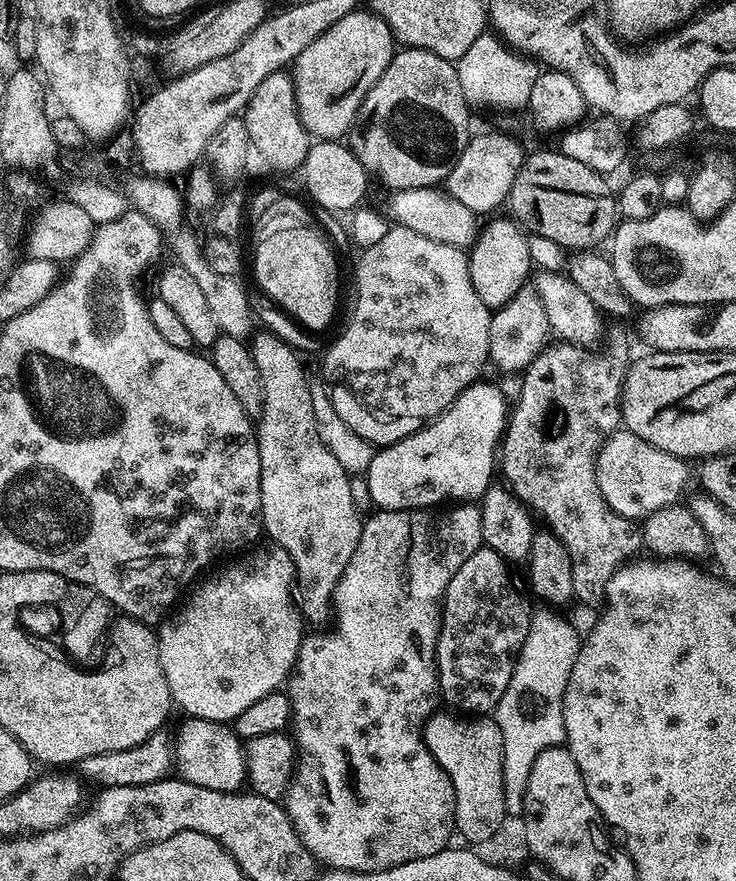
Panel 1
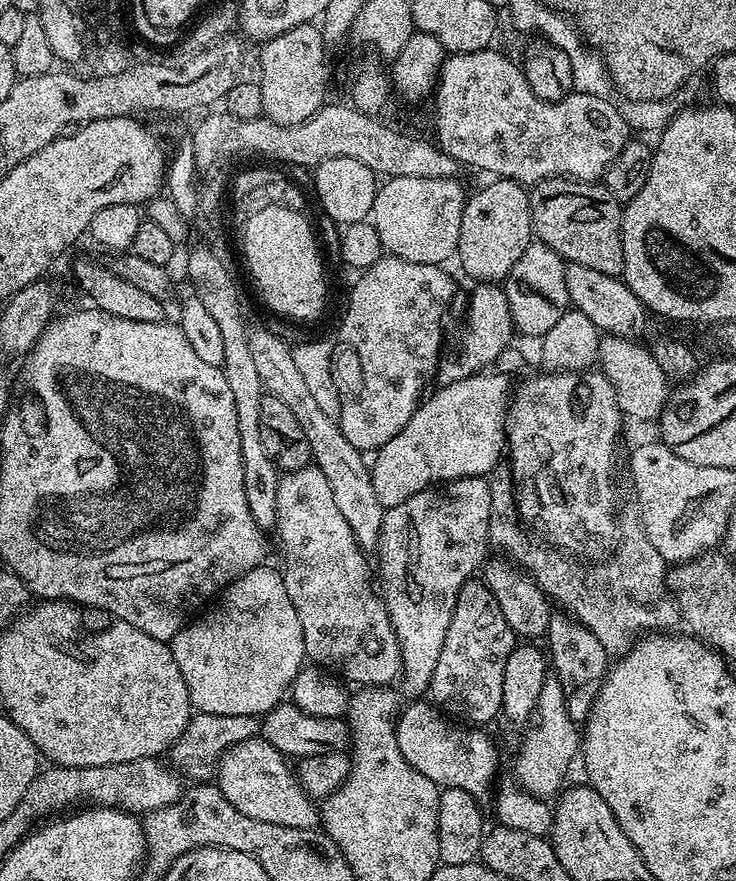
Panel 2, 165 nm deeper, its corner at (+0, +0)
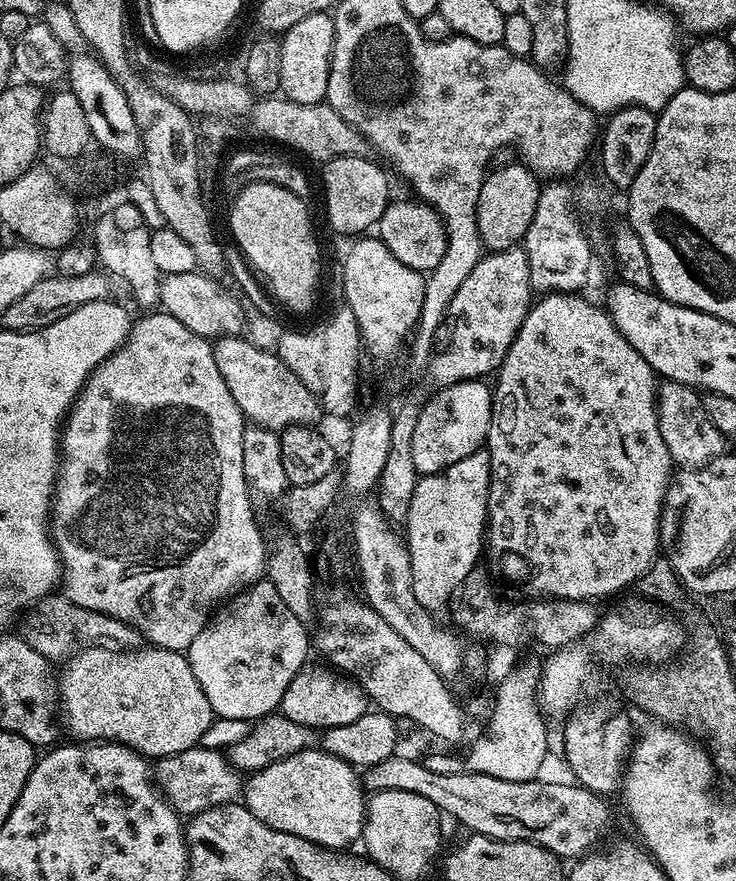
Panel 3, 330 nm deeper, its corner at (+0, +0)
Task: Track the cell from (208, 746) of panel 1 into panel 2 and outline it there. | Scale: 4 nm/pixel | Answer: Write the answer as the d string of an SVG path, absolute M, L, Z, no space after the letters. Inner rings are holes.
M259 734L246 742L238 742L238 746L234 746L223 756L216 767L214 783L226 798L226 802L230 802L234 810L242 810L246 818L258 818L258 822L274 822L274 826L295 828L316 828L320 824L317 801L313 800L308 791L300 785L300 779L296 776L289 757L274 750L274 746L270 746L270 742L266 742Z

